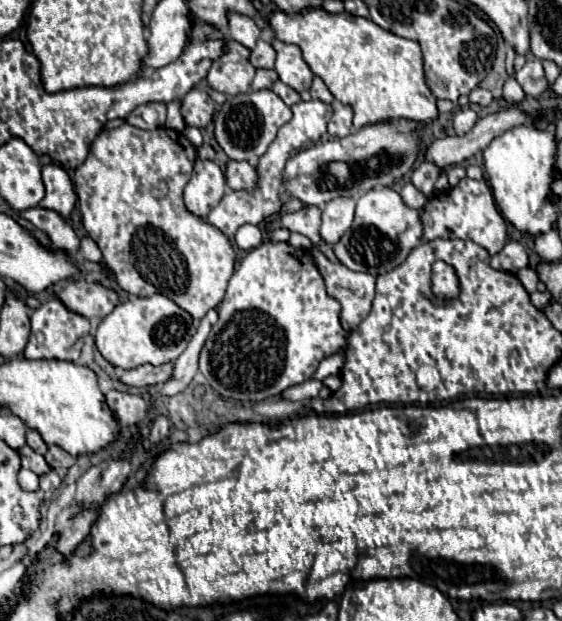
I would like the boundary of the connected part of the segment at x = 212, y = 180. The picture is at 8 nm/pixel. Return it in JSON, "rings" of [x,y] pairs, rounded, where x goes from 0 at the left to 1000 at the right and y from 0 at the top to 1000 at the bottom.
{"rings":[[[349,256],[345,279],[327,304],[331,337],[349,349],[367,353],[367,346],[391,327],[399,311],[402,285],[395,272],[381,259]]]}

